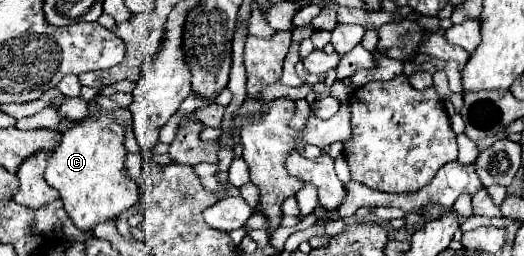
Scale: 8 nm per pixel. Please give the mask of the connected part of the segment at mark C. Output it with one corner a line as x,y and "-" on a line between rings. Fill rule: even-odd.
100,115
94,119
86,119
86,121
78,123
76,127
68,129
66,135
62,135
62,141
60,141
56,153
48,159
44,179
50,183
50,187
54,187
60,193
66,215
72,219
72,223
80,231
92,231
98,223
118,217
120,213
124,213
138,201
138,185
130,179
130,175
126,173
126,167
124,167
126,151
124,151
122,141
124,141
124,129
112,117

